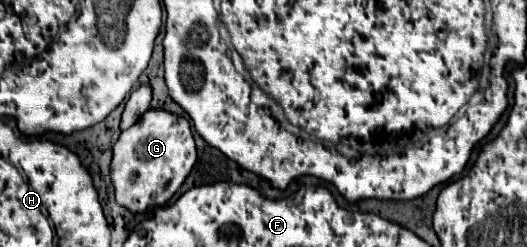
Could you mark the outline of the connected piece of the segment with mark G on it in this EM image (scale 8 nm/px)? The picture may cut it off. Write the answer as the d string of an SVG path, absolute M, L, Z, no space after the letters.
M162 108L146 110L134 126L120 134L114 144L110 172L118 204L132 212L146 212L150 208L164 206L178 192L196 164L196 158L196 140L188 118L176 116Z

